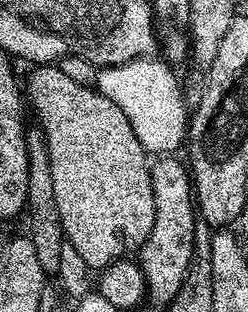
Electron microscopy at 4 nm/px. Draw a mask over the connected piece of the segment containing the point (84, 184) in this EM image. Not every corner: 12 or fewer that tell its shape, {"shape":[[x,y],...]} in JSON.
{"shape":[[58,68],[24,80],[65,241],[91,271],[154,227],[128,117]]}

